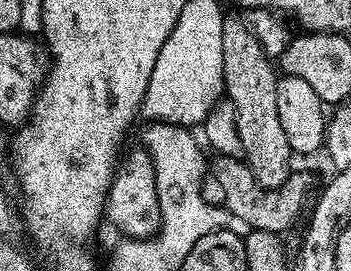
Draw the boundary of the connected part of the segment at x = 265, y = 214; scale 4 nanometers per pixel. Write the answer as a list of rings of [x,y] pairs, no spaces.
[[[227,156],[224,157],[223,163],[225,163],[225,172],[229,176],[219,177],[217,184],[225,195],[224,207],[228,208],[236,219],[238,216],[243,223],[249,224],[245,226],[252,230],[267,230],[278,234],[285,234],[288,228],[296,226],[297,219],[301,216],[301,207],[305,203],[306,205],[310,203],[309,187],[312,186],[313,180],[307,173],[290,171],[283,186],[270,190],[261,187],[261,183],[251,174],[244,159]]]

